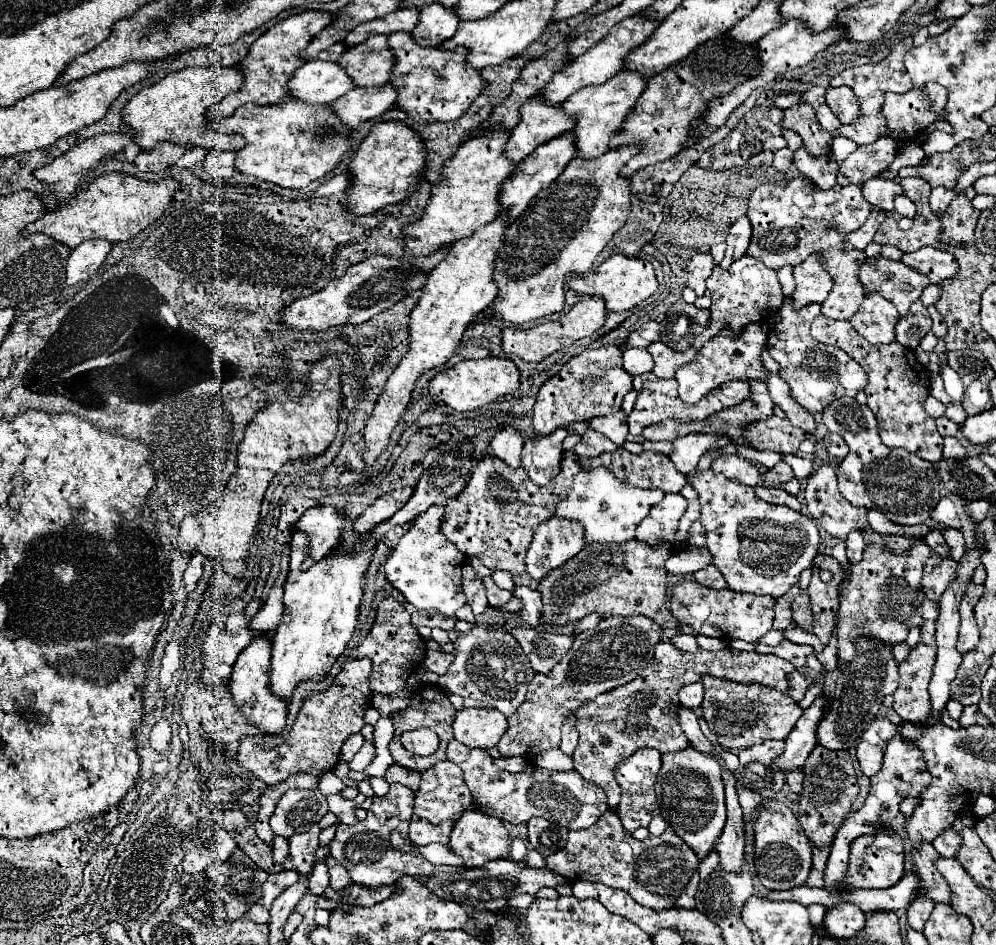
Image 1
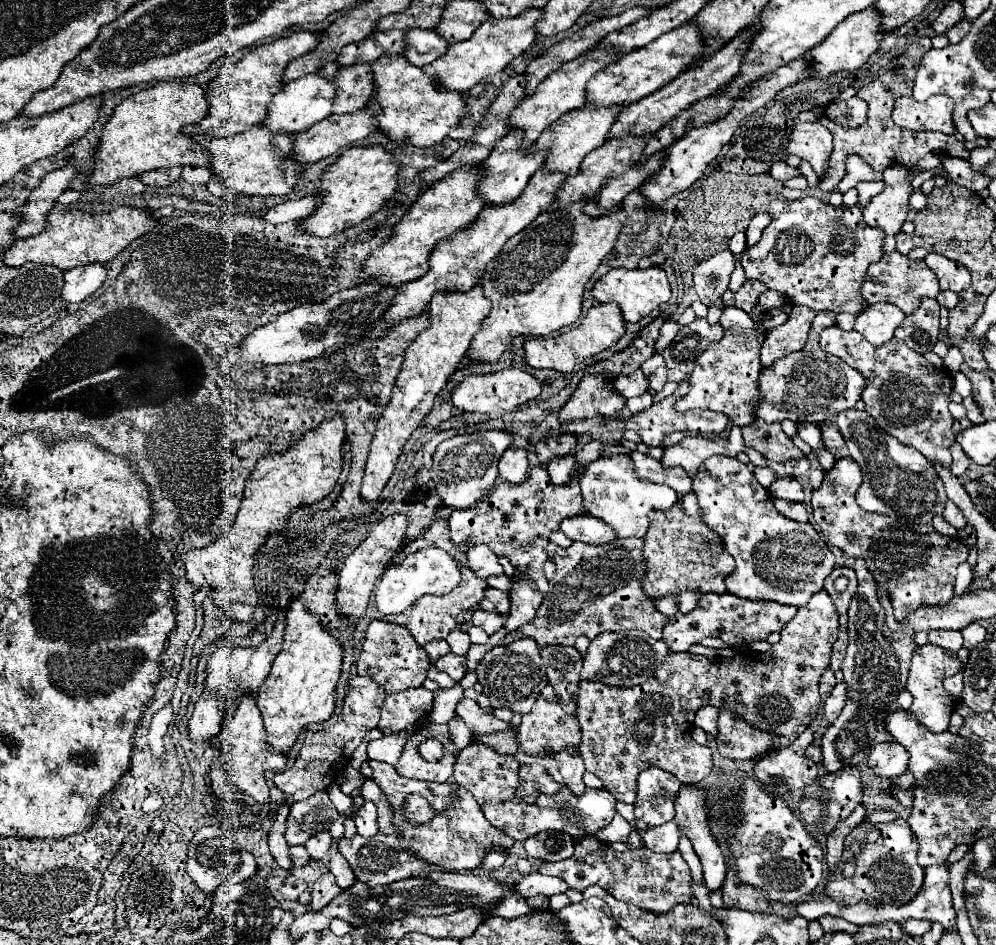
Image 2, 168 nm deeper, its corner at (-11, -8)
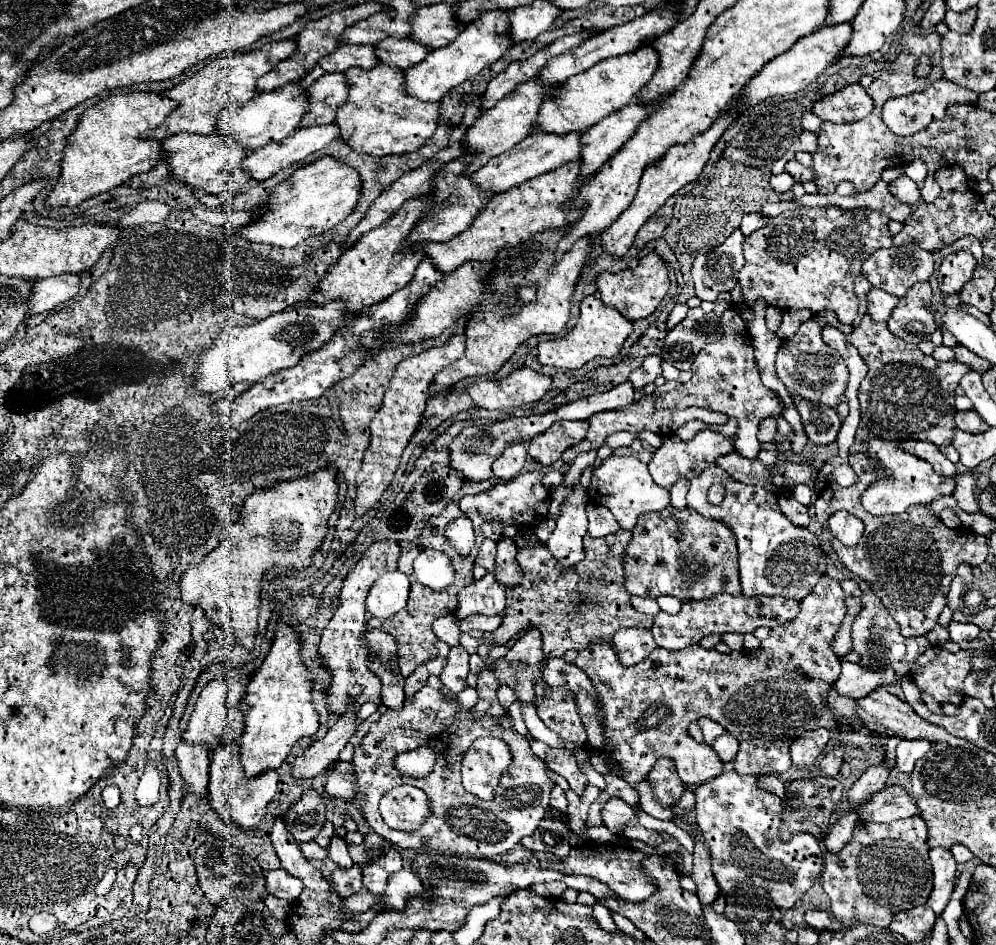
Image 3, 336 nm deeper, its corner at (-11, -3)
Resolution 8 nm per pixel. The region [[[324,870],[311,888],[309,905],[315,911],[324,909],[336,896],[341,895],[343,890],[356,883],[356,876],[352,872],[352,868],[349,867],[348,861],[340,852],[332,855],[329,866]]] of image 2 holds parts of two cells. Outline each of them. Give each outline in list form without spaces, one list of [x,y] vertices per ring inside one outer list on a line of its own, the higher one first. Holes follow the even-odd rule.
[[[336,852],[332,855],[329,866],[325,869],[333,873],[337,885],[339,885],[342,890],[348,889],[356,883],[356,876],[352,872],[352,868],[349,867],[348,861],[346,861],[346,858],[344,858],[340,852]]]
[[[330,870],[325,871],[320,878],[312,885],[311,900],[309,905],[312,910],[321,911],[336,896],[343,893],[342,888],[337,885],[336,878]]]

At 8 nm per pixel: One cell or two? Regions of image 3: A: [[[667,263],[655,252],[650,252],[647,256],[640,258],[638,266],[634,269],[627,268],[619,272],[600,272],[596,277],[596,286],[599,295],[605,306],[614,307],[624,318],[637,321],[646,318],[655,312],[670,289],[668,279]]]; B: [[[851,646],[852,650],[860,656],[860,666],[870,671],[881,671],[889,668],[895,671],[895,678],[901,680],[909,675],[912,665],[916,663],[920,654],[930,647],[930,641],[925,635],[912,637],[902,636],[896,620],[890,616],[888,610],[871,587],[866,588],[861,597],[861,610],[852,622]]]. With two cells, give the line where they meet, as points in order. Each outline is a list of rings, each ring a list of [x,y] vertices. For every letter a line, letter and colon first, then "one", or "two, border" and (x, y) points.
A: one
B: one

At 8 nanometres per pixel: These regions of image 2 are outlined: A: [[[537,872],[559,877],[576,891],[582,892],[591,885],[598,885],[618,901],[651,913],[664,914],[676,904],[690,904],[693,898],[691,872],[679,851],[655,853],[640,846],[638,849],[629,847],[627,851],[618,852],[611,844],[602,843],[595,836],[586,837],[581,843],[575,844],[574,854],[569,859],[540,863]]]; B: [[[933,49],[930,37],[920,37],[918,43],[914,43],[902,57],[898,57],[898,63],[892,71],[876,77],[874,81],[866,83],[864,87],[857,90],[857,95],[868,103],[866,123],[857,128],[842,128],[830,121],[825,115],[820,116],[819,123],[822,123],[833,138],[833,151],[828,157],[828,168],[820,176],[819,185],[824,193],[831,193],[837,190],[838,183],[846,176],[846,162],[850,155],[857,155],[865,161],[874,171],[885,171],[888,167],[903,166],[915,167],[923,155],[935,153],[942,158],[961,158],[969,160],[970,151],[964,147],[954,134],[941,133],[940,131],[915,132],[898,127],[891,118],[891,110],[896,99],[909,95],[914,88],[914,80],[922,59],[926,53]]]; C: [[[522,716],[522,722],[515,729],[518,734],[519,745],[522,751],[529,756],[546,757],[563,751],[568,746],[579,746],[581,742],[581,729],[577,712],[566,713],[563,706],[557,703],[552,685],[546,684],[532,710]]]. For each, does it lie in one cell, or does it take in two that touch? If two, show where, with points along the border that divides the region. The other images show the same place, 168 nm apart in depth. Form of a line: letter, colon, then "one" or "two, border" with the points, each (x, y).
A: one
B: one
C: one

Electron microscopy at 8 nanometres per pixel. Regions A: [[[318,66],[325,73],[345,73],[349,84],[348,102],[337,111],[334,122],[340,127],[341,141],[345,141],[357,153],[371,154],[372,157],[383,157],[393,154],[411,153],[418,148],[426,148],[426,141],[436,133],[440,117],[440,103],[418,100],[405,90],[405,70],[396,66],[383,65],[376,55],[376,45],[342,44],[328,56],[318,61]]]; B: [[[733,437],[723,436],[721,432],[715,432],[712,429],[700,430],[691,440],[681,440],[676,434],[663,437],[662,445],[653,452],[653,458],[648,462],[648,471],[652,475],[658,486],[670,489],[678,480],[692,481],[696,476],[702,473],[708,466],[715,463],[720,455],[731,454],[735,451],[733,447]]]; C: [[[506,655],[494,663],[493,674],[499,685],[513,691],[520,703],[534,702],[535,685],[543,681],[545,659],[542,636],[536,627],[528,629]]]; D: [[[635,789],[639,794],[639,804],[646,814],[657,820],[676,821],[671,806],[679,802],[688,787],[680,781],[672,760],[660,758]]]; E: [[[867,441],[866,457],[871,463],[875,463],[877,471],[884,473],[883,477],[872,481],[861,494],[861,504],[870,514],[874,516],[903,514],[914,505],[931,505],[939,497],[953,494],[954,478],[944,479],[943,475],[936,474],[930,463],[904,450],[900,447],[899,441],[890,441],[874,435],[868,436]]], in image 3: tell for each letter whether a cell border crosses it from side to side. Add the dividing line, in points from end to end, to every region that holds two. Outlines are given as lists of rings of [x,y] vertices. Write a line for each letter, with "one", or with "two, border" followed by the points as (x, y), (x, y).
A: two, border (379, 63), (369, 69), (352, 66), (344, 72)
B: one
C: one
D: two, border (645, 778), (645, 781), (654, 793), (655, 799), (664, 807), (670, 808)
E: one

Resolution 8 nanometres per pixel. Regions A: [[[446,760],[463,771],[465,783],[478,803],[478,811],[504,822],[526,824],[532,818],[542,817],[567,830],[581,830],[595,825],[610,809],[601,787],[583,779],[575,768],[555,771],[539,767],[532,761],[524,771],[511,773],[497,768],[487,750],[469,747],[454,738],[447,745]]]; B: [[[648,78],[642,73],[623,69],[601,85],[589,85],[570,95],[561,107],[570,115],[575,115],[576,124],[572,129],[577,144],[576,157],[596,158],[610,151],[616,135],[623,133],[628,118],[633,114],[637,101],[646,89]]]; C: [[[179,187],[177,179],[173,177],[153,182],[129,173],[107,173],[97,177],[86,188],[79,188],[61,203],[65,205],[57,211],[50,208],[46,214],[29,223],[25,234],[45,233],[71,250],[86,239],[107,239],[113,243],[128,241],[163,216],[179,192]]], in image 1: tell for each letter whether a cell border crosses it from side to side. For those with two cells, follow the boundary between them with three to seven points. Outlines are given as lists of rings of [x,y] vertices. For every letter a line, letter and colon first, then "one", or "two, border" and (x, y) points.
A: one
B: one
C: one

